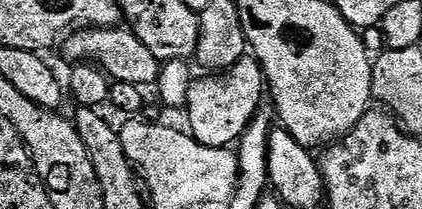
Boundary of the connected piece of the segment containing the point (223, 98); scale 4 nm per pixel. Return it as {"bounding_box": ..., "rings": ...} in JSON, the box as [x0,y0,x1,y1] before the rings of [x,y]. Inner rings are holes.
{"bounding_box":[186,56,265,147],"rings":[[[245,56],[227,74],[206,77],[210,78],[195,79],[190,85],[186,107],[188,128],[194,139],[206,147],[229,147],[241,139],[261,107],[265,73],[255,57]]]}

